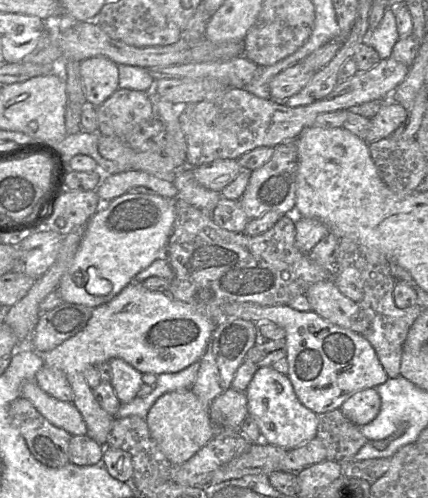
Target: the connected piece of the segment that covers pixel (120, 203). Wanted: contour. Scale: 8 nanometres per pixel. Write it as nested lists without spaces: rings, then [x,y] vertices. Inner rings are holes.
[[[127,192],[102,207],[88,220],[85,232],[72,263],[62,276],[58,289],[63,302],[95,308],[110,301],[129,283],[137,273],[154,260],[163,257],[175,222],[174,201],[158,194]]]

